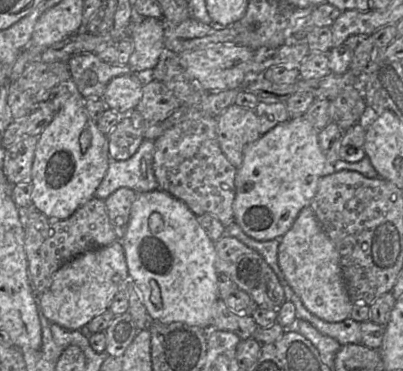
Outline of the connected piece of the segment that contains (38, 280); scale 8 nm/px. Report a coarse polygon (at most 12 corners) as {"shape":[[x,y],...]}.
{"shape":[[105,200],[69,218],[22,216],[28,277],[37,296],[54,273],[117,240]]}

